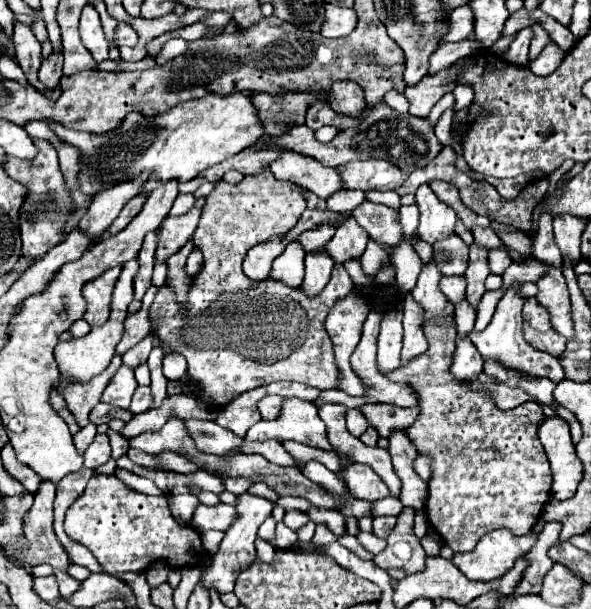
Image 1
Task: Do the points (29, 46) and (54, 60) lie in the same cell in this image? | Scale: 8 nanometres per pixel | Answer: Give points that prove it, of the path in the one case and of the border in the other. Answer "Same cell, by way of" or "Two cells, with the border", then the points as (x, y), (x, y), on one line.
Two cells, with the border (43, 59), (43, 62), (41, 63), (39, 69), (39, 79), (49, 89), (55, 88), (57, 85), (59, 85)

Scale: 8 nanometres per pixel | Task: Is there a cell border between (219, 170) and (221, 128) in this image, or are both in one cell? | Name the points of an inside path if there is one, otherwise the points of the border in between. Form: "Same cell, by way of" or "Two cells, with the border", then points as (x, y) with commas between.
Two cells, with the border (193, 178), (208, 168), (234, 157), (242, 152), (242, 150), (248, 148), (248, 146)

